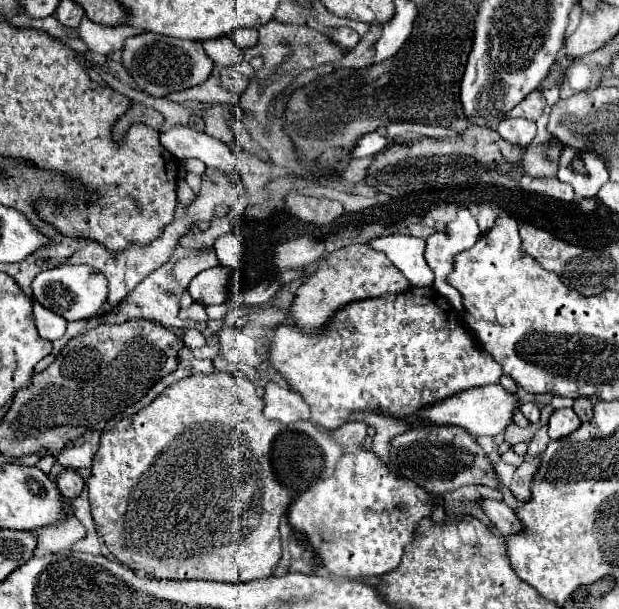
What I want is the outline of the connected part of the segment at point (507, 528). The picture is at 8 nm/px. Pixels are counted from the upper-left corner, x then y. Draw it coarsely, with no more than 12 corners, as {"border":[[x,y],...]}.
{"border":[[506,503],[480,505],[502,535],[520,535],[522,521]]}

